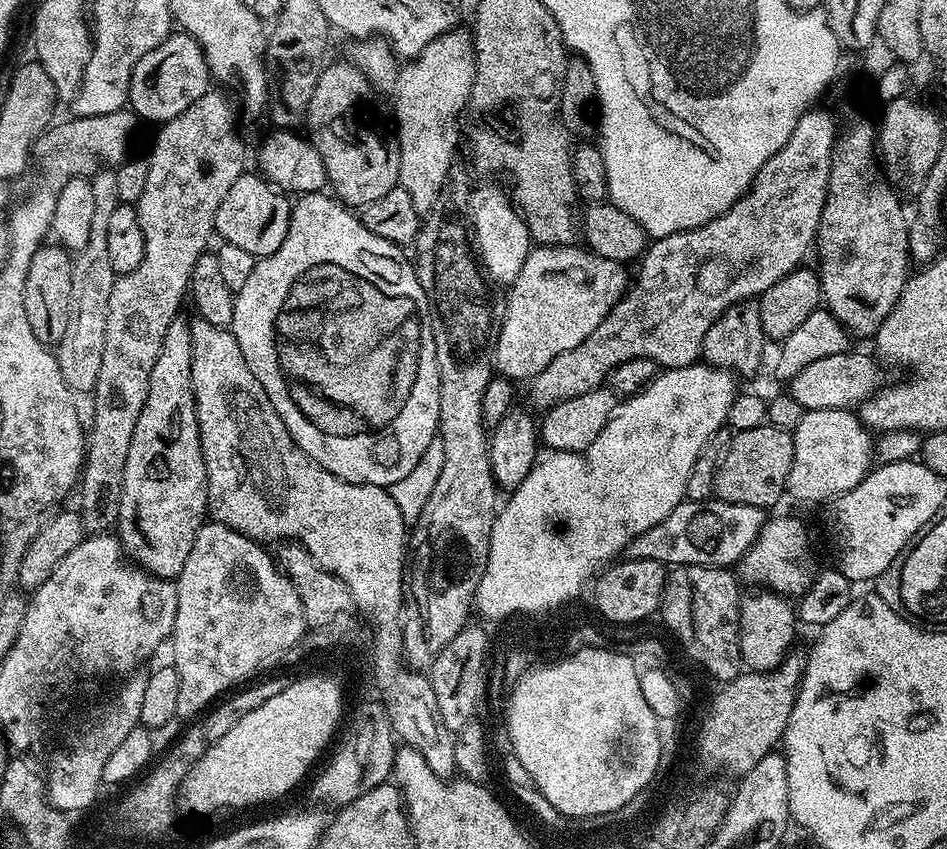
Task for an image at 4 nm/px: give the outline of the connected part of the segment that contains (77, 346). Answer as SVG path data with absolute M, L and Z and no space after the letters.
M97 170L91 173L94 190L94 214L90 221L90 238L81 252L75 253L72 261L72 277L70 278L70 310L69 325L56 345L56 358L59 369L66 379L68 388L75 393L91 393L96 386L98 373L102 366L102 355L105 350L106 315L110 310L110 290L114 290L114 282L118 273L110 266L106 229L114 210L122 203L120 187L115 171Z

